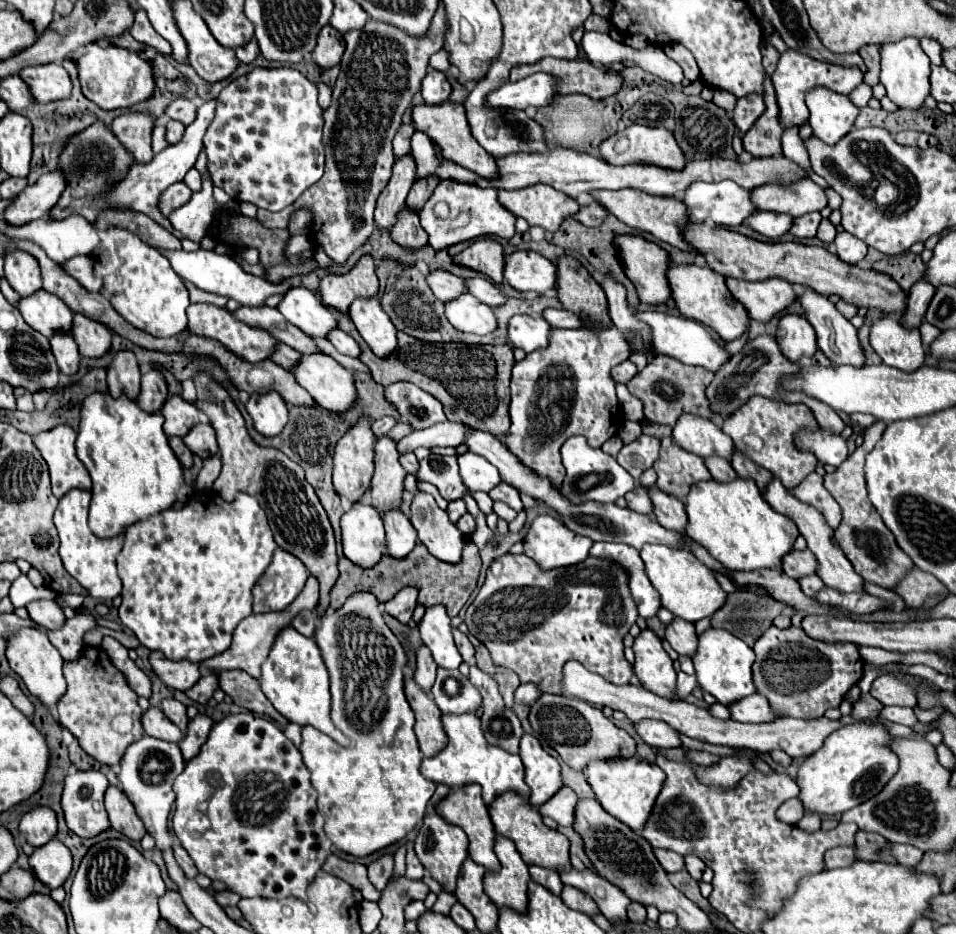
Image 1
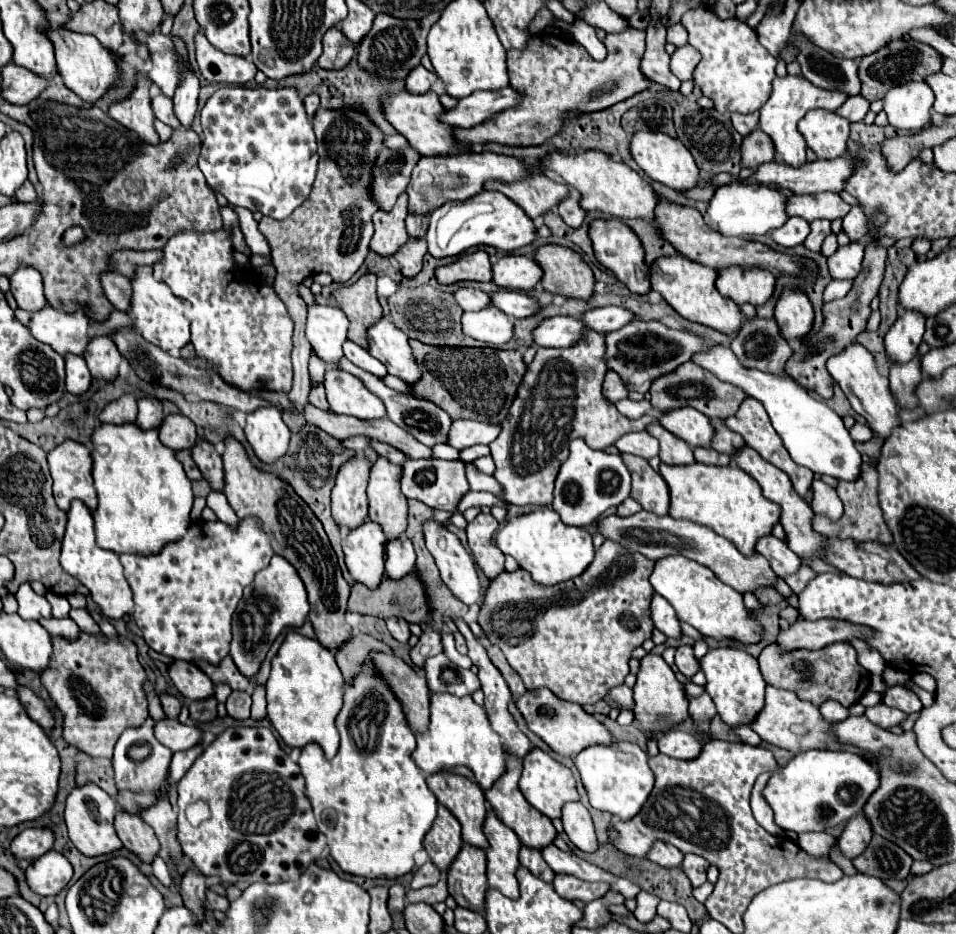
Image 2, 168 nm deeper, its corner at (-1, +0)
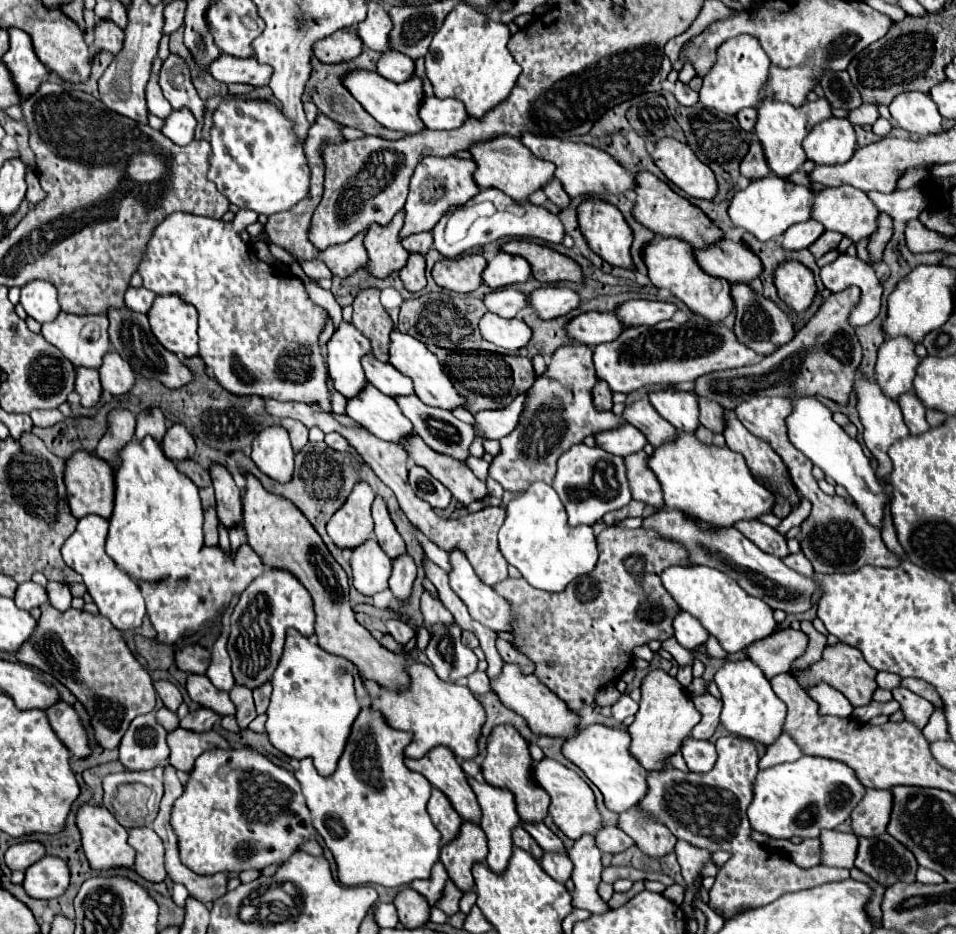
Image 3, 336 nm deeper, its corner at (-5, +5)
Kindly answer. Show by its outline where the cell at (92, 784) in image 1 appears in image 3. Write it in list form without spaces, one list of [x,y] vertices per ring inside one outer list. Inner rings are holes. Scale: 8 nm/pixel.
[[[82,805],[76,815],[76,825],[82,833],[82,847],[86,853],[86,859],[90,861],[90,867],[94,871],[106,871],[106,869],[132,869],[134,865],[134,849],[128,845],[128,831],[114,819],[114,815],[106,807],[96,805]]]

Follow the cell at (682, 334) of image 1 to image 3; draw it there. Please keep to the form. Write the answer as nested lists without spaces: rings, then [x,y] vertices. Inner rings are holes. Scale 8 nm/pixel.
[[[792,397],[792,415],[786,419],[788,423],[788,435],[796,449],[800,449],[814,465],[818,465],[826,477],[834,479],[838,485],[842,485],[856,507],[864,513],[866,521],[870,525],[876,525],[876,529],[882,531],[884,521],[884,507],[890,501],[890,493],[878,483],[868,457],[864,455],[860,443],[846,435],[846,431],[834,423],[832,413],[816,399],[816,397]]]

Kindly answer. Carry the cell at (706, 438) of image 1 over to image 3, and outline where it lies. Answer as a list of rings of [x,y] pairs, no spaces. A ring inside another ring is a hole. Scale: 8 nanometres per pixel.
[[[664,387],[664,389],[650,389],[648,391],[650,403],[654,409],[676,427],[680,433],[694,433],[700,425],[698,421],[698,399],[692,393]]]

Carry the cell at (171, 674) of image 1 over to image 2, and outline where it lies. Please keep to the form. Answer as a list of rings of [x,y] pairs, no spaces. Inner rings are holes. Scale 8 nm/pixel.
[[[174,660],[168,666],[168,676],[184,698],[200,700],[200,698],[208,698],[210,694],[214,694],[212,680],[194,662]]]

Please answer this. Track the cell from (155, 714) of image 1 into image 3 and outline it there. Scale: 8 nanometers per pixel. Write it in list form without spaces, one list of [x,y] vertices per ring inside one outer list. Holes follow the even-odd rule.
[[[176,729],[168,733],[168,747],[170,747],[170,765],[180,771],[190,773],[194,769],[194,761],[198,755],[210,749],[232,749],[230,743],[218,735],[216,731],[208,733],[194,733],[186,729]]]

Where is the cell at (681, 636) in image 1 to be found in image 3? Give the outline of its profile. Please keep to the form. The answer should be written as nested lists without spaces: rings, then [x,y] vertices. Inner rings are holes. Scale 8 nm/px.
[[[680,667],[678,669],[678,675],[676,679],[670,677],[668,673],[664,671],[650,671],[644,681],[642,681],[642,701],[640,701],[640,709],[636,713],[636,719],[634,723],[628,727],[628,733],[632,737],[632,743],[630,743],[630,755],[648,771],[658,771],[658,769],[664,769],[664,765],[668,763],[668,759],[680,751],[682,747],[682,741],[686,737],[690,737],[690,731],[700,723],[702,715],[698,713],[698,709],[694,707],[688,691],[684,687],[688,687],[692,683],[692,667]]]

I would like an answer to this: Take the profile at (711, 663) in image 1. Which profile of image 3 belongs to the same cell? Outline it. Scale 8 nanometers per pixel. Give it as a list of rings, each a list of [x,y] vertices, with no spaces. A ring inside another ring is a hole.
[[[726,661],[724,667],[714,675],[714,681],[722,693],[722,725],[740,737],[758,741],[762,745],[772,745],[778,735],[782,733],[782,725],[786,721],[786,703],[780,701],[770,687],[770,681],[764,677],[764,673],[750,661]]]

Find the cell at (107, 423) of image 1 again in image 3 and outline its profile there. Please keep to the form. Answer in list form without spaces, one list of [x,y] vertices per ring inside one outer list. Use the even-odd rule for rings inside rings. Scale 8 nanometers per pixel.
[[[152,437],[130,441],[120,459],[122,467],[114,471],[116,499],[106,541],[108,557],[136,581],[158,583],[162,579],[190,577],[204,547],[204,515],[198,487],[178,473]]]

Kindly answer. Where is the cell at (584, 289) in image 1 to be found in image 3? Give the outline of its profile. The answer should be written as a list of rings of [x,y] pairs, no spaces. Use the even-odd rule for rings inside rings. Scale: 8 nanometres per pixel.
[[[508,241],[500,245],[500,251],[524,257],[532,267],[532,277],[540,283],[556,283],[556,281],[582,283],[580,265],[570,257],[560,255],[544,245],[536,245],[530,241]]]

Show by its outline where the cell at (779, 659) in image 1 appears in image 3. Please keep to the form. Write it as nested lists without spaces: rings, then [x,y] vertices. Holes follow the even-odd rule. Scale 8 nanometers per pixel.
[[[836,643],[836,645],[830,645],[824,649],[822,653],[822,659],[818,663],[814,663],[806,673],[802,673],[798,677],[798,683],[802,687],[808,687],[808,685],[814,685],[816,681],[826,681],[830,687],[838,689],[854,707],[860,707],[860,705],[866,705],[872,701],[872,693],[876,691],[876,671],[864,661],[862,653],[850,645],[844,645],[844,643]]]

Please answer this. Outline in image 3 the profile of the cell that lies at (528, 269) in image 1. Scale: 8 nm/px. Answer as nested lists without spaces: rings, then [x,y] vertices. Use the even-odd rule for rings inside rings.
[[[500,251],[484,269],[482,273],[482,281],[492,287],[492,289],[500,289],[512,283],[524,283],[530,279],[530,265],[524,257],[516,257],[510,253]]]

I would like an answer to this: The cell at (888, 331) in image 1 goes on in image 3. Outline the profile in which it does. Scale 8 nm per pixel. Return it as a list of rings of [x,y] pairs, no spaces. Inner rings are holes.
[[[904,393],[900,399],[898,399],[898,405],[902,409],[902,415],[904,415],[904,421],[910,429],[912,435],[922,435],[930,429],[930,425],[926,423],[924,419],[924,407],[922,403],[918,401],[918,397],[914,397],[914,393]]]

